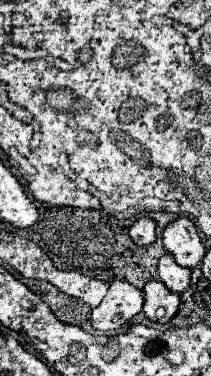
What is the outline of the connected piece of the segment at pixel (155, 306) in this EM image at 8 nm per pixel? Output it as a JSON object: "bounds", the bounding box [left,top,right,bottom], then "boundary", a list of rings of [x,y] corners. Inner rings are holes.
{"bounds":[143,280,179,324],"boundary":[[[151,280],[147,282],[147,288],[143,288],[145,292],[145,314],[151,322],[161,322],[167,324],[179,310],[179,296],[171,294],[163,282],[159,280]]]}

